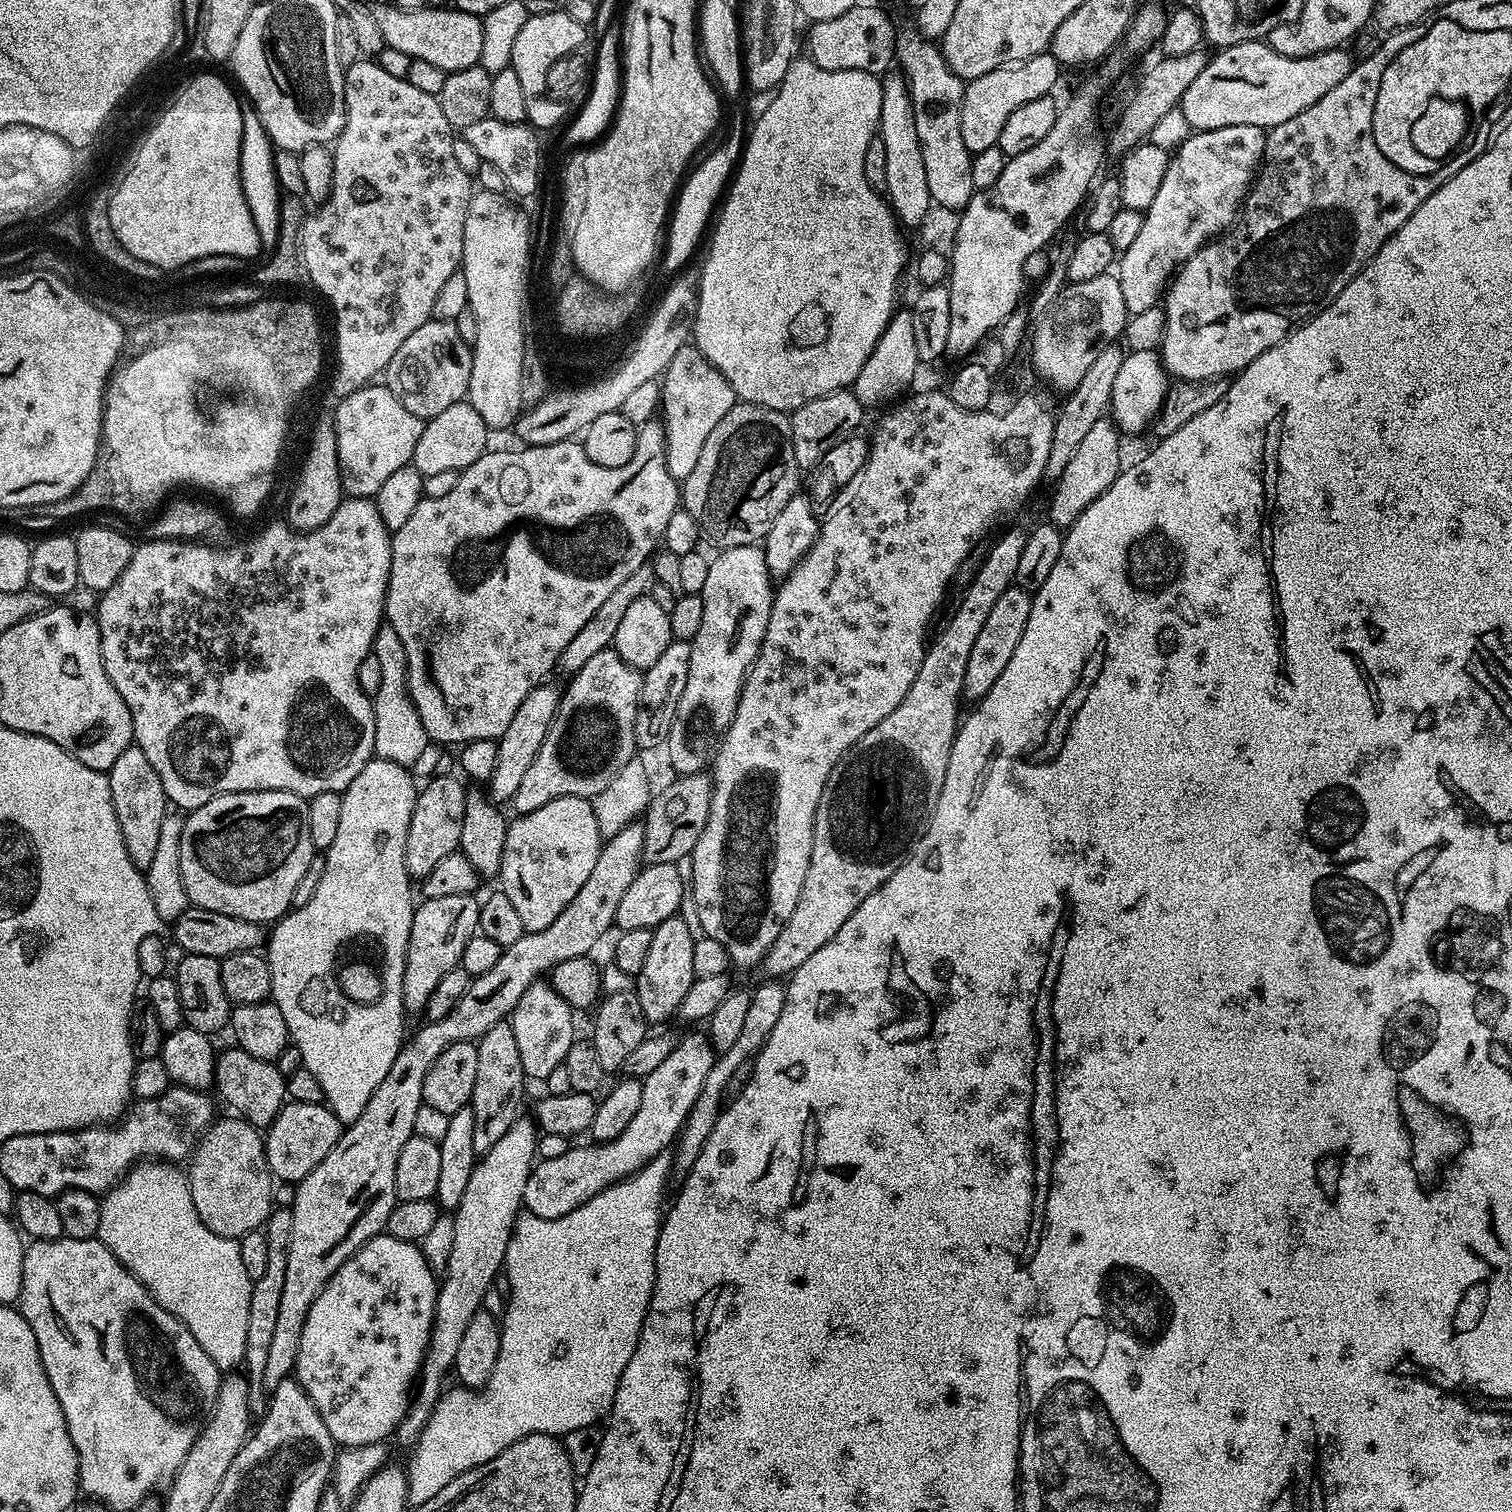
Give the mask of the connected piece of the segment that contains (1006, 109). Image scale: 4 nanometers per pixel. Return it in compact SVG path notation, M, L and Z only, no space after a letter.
M1047 51L1015 64L1003 64L998 70L990 70L990 74L967 81L962 98L962 142L966 142L968 151L975 154L997 147L998 134L1002 134L1002 126L1006 126L1010 114L1034 98L1049 95L1060 80L1060 72L1061 64Z

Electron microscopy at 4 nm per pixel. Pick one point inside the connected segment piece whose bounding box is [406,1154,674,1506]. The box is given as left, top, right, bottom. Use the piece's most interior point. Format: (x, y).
(579, 1285)

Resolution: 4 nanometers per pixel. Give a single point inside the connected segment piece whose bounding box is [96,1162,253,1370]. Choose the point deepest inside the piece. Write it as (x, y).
(148, 1221)

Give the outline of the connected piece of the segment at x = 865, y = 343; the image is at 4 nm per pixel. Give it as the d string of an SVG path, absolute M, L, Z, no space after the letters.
M797 58L792 61L790 70L786 70L784 81L775 89L773 102L761 117L754 120L752 133L747 133L738 167L731 177L730 187L723 197L722 207L710 232L712 241L708 244L704 265L698 268L696 316L692 319L690 333L697 350L724 375L726 382L730 382L737 397L745 404L761 404L791 414L797 408L806 406L806 402L822 398L822 394L851 389L887 324L898 311L896 291L900 288L900 275L908 260L908 248L904 245L904 232L891 204L877 189L870 186L870 182L866 182L864 173L866 150L878 132L882 94L880 76L871 76L868 72L831 72L822 70L822 66L813 60Z

